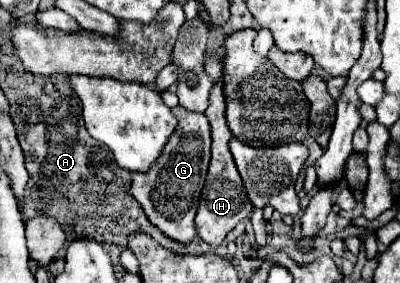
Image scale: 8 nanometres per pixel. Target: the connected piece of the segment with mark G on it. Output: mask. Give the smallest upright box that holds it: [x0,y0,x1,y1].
[131,105,211,243]

